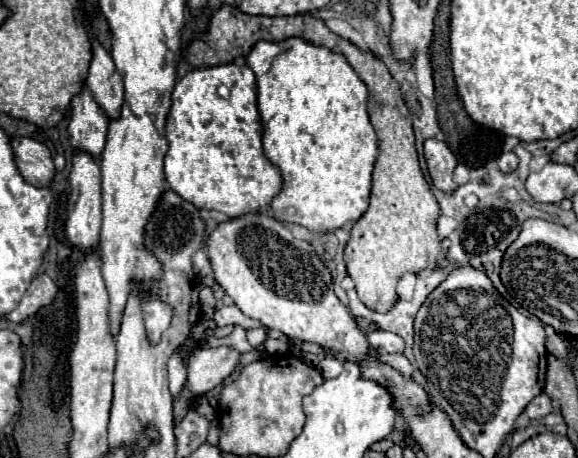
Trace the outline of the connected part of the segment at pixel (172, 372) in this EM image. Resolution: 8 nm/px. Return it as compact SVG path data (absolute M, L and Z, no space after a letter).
M175 351L169 359L169 389L173 395L179 395L187 379L187 371L183 367L183 351Z

